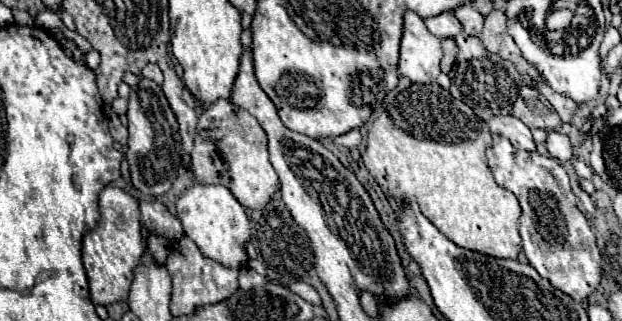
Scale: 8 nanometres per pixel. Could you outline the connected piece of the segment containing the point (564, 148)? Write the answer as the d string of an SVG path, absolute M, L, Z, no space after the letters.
M550 131L546 145L548 145L548 151L554 159L560 159L560 161L572 159L572 145L570 145L568 135L562 135L558 131Z

